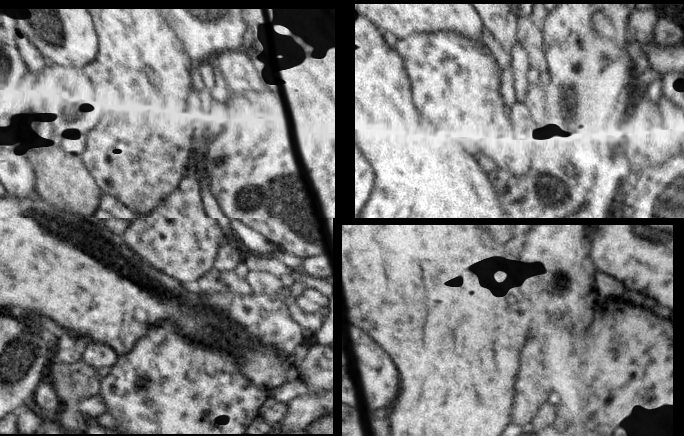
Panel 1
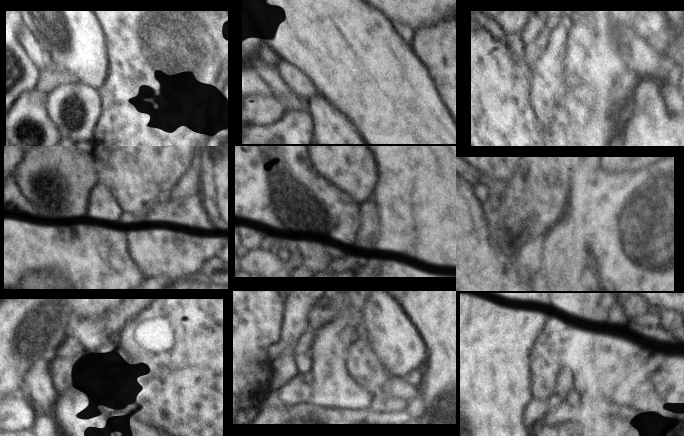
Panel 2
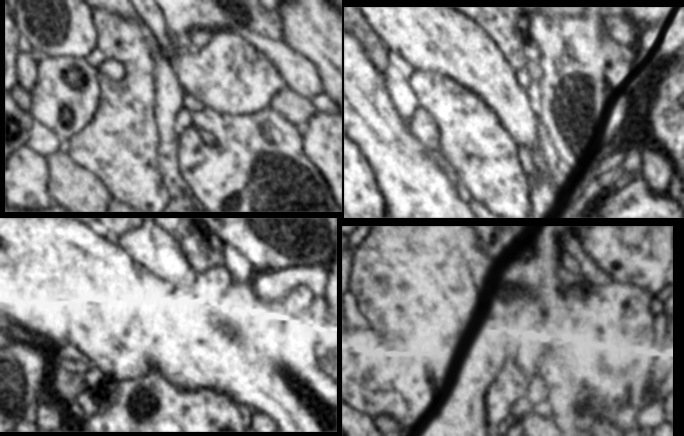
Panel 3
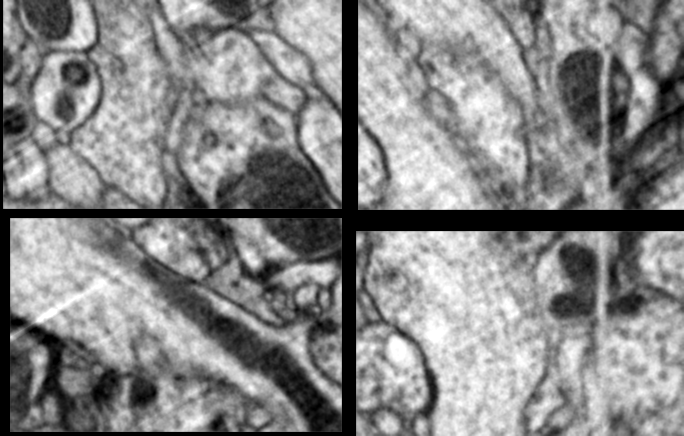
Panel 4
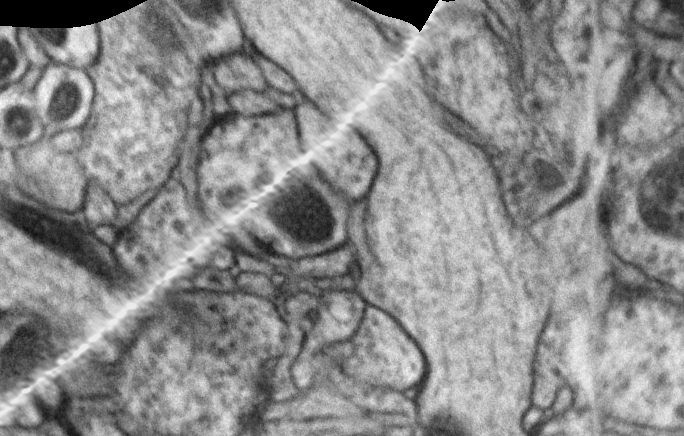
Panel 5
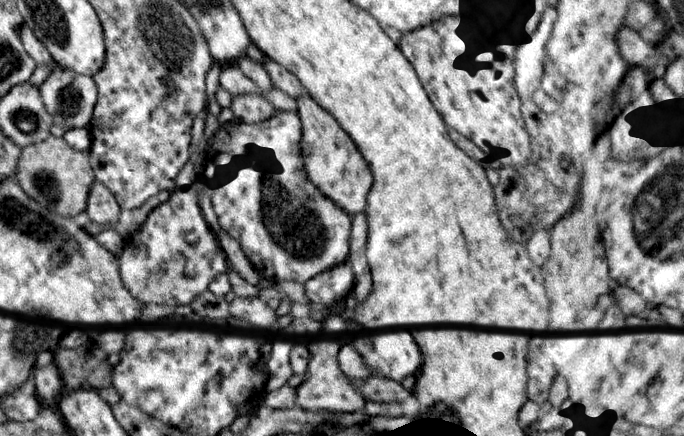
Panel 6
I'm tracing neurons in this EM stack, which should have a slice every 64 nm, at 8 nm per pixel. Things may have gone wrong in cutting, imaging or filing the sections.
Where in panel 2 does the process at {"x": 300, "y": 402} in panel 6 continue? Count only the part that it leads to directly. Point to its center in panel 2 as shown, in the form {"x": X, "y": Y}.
{"x": 332, "y": 387}

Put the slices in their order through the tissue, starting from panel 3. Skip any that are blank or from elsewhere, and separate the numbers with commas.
3, 4, 1, 5, 6, 2

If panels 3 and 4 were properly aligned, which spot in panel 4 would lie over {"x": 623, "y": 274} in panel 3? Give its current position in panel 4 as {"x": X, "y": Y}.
{"x": 671, "y": 288}

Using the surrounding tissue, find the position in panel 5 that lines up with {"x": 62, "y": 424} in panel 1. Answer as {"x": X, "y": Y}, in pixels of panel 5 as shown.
{"x": 65, "y": 422}

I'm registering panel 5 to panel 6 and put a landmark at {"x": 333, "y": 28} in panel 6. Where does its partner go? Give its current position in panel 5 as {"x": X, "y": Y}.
{"x": 328, "y": 27}

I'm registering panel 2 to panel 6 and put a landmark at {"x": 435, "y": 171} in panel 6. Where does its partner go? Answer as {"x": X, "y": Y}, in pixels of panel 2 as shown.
{"x": 439, "y": 162}

